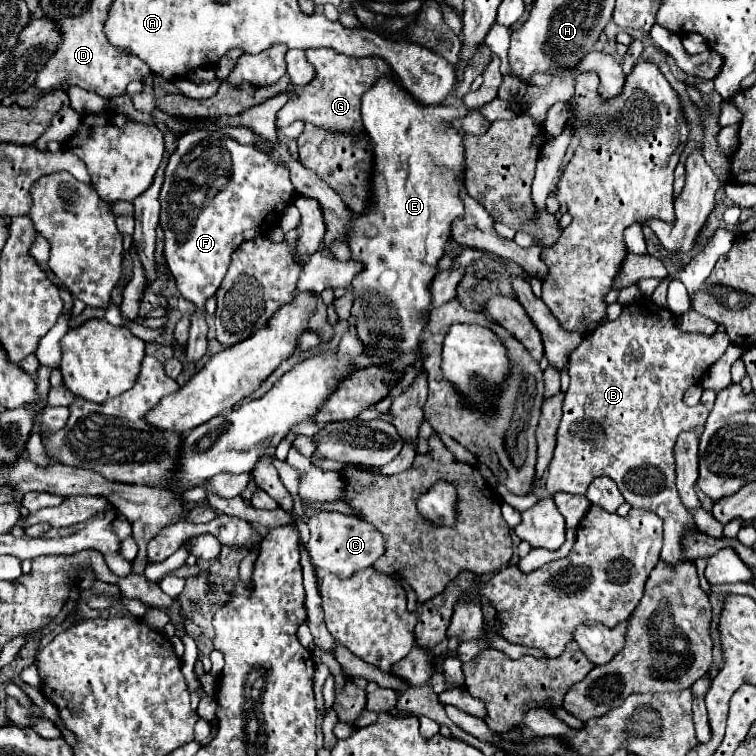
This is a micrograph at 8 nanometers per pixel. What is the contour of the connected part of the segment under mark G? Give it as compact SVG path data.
M307 49L305 53L307 53L307 61L315 67L315 79L305 87L295 87L295 85L289 87L289 91L295 91L297 97L291 99L277 113L275 125L283 129L293 121L303 119L303 121L313 123L317 127L329 127L329 131L357 131L357 127L363 129L363 123L361 123L361 93L367 91L377 79L391 77L393 75L391 67L381 57L347 57L347 55L341 55L333 49Z

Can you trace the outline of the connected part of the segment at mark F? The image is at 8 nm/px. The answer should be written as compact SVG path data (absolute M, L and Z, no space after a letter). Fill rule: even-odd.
M191 131L177 139L177 147L169 157L165 169L165 181L159 193L161 213L159 225L165 233L165 259L171 275L175 277L179 293L191 301L197 309L191 315L191 333L187 341L187 359L199 361L207 349L207 321L205 321L205 301L215 297L215 291L225 277L231 261L231 253L249 239L265 235L273 229L285 207L293 201L293 185L289 183L289 171L273 163L257 147L241 145L219 131Z

